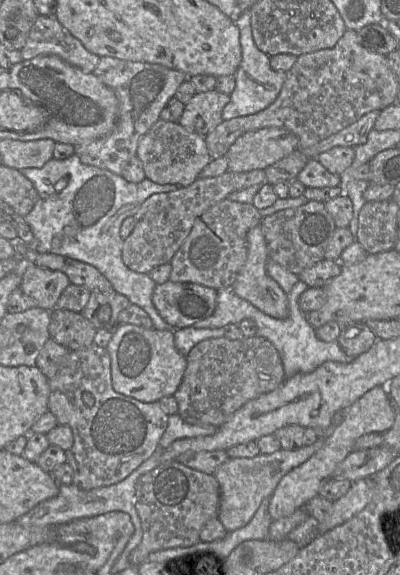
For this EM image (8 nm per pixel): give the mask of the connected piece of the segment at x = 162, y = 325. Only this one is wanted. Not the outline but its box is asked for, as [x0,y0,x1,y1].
[19,154,182,333]

